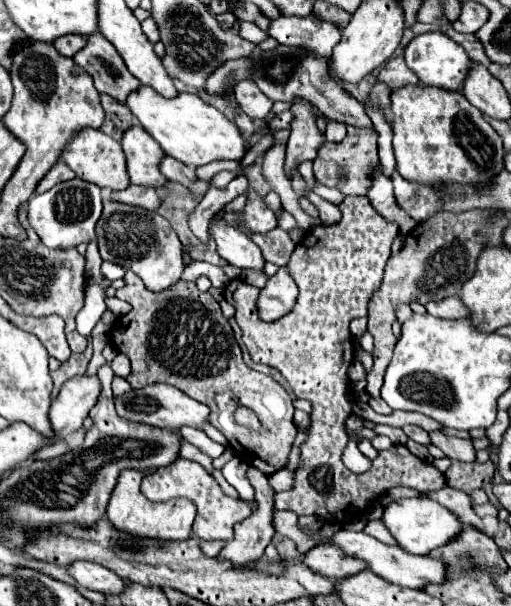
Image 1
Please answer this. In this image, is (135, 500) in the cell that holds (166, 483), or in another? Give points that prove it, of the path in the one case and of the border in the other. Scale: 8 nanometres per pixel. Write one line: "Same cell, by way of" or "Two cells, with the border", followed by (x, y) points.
Two cells, with the border (157, 469), (157, 472), (149, 473), (149, 476), (142, 480), (142, 494), (148, 500), (154, 502), (165, 502), (174, 498), (180, 498)

